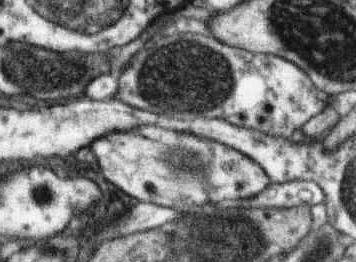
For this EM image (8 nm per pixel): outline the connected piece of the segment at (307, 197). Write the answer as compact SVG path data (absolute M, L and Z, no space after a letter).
M290 181L285 183L272 183L257 197L244 200L241 205L245 207L276 207L289 208L300 205L316 206L325 202L322 188L314 181Z

